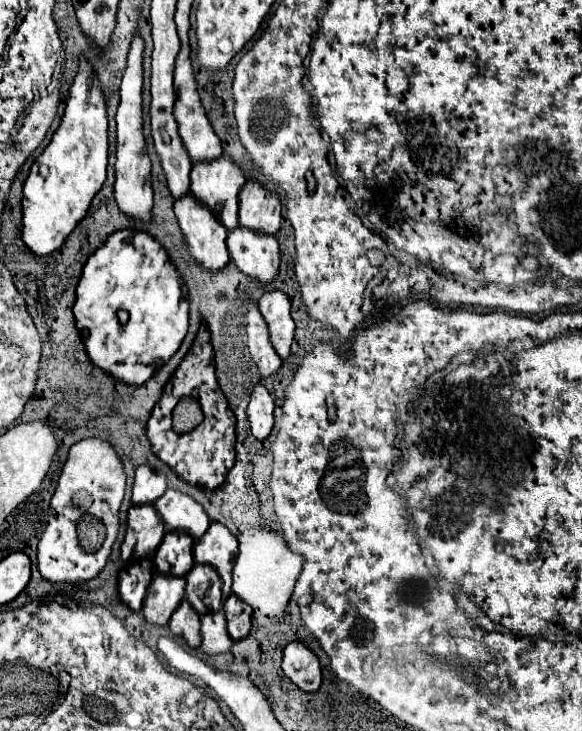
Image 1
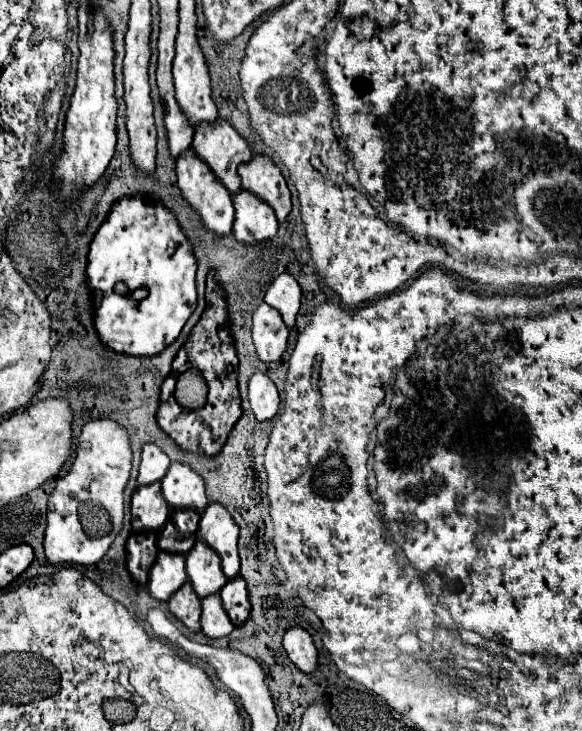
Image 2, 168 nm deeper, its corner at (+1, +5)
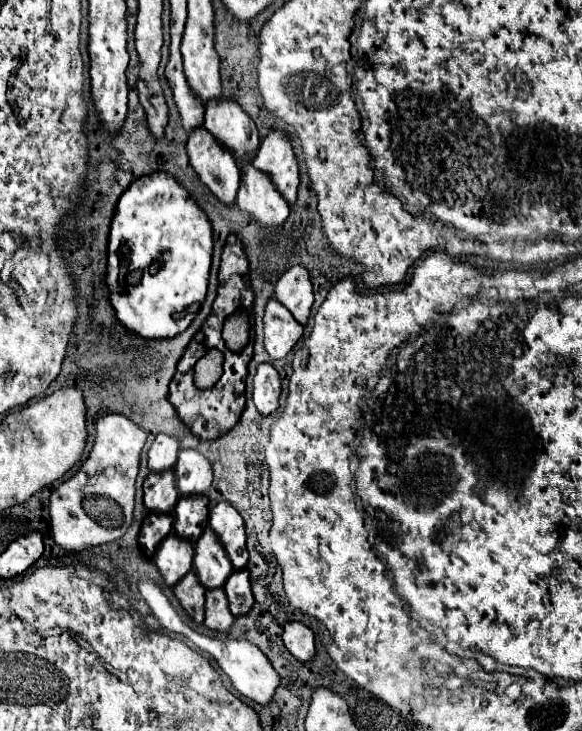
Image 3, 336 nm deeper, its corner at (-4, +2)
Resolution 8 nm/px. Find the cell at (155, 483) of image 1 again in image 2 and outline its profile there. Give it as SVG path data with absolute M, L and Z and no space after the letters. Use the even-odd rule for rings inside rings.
M144 444L138 486L148 486L162 480L162 476L166 476L166 468L170 468L170 458L156 444Z

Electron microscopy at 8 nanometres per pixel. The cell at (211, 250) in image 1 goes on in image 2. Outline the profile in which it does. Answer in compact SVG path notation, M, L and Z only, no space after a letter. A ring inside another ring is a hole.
M186 150L178 162L176 162L176 176L178 176L178 188L182 192L182 198L198 212L204 228L210 234L216 236L226 236L232 232L232 224L234 224L234 206L232 206L232 196L230 192L218 184L216 176L212 176L210 168L206 168L206 164L202 164L202 160L198 160L190 150Z

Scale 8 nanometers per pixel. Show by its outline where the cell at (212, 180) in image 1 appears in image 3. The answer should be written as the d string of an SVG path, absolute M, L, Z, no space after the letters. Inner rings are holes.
M211 99L205 107L203 127L215 135L221 145L231 149L239 163L245 157L255 157L259 149L259 135L253 119L231 99Z

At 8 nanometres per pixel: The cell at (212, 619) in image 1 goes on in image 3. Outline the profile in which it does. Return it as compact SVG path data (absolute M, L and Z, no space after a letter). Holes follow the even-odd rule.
M209 589L207 591L207 603L205 603L205 625L213 631L229 631L235 617L229 611L227 595L221 589Z

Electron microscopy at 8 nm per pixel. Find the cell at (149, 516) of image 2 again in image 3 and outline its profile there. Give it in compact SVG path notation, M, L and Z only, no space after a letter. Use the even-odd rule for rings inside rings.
M171 469L161 473L149 473L143 483L143 491L149 511L171 513L171 509L179 501L179 491L175 491L175 477L171 475Z

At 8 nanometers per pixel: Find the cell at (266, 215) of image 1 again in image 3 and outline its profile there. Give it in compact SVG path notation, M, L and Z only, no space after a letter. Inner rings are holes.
M277 129L269 131L269 135L261 141L253 165L271 175L279 193L289 201L289 205L295 203L299 185L299 167L289 135L285 131Z

